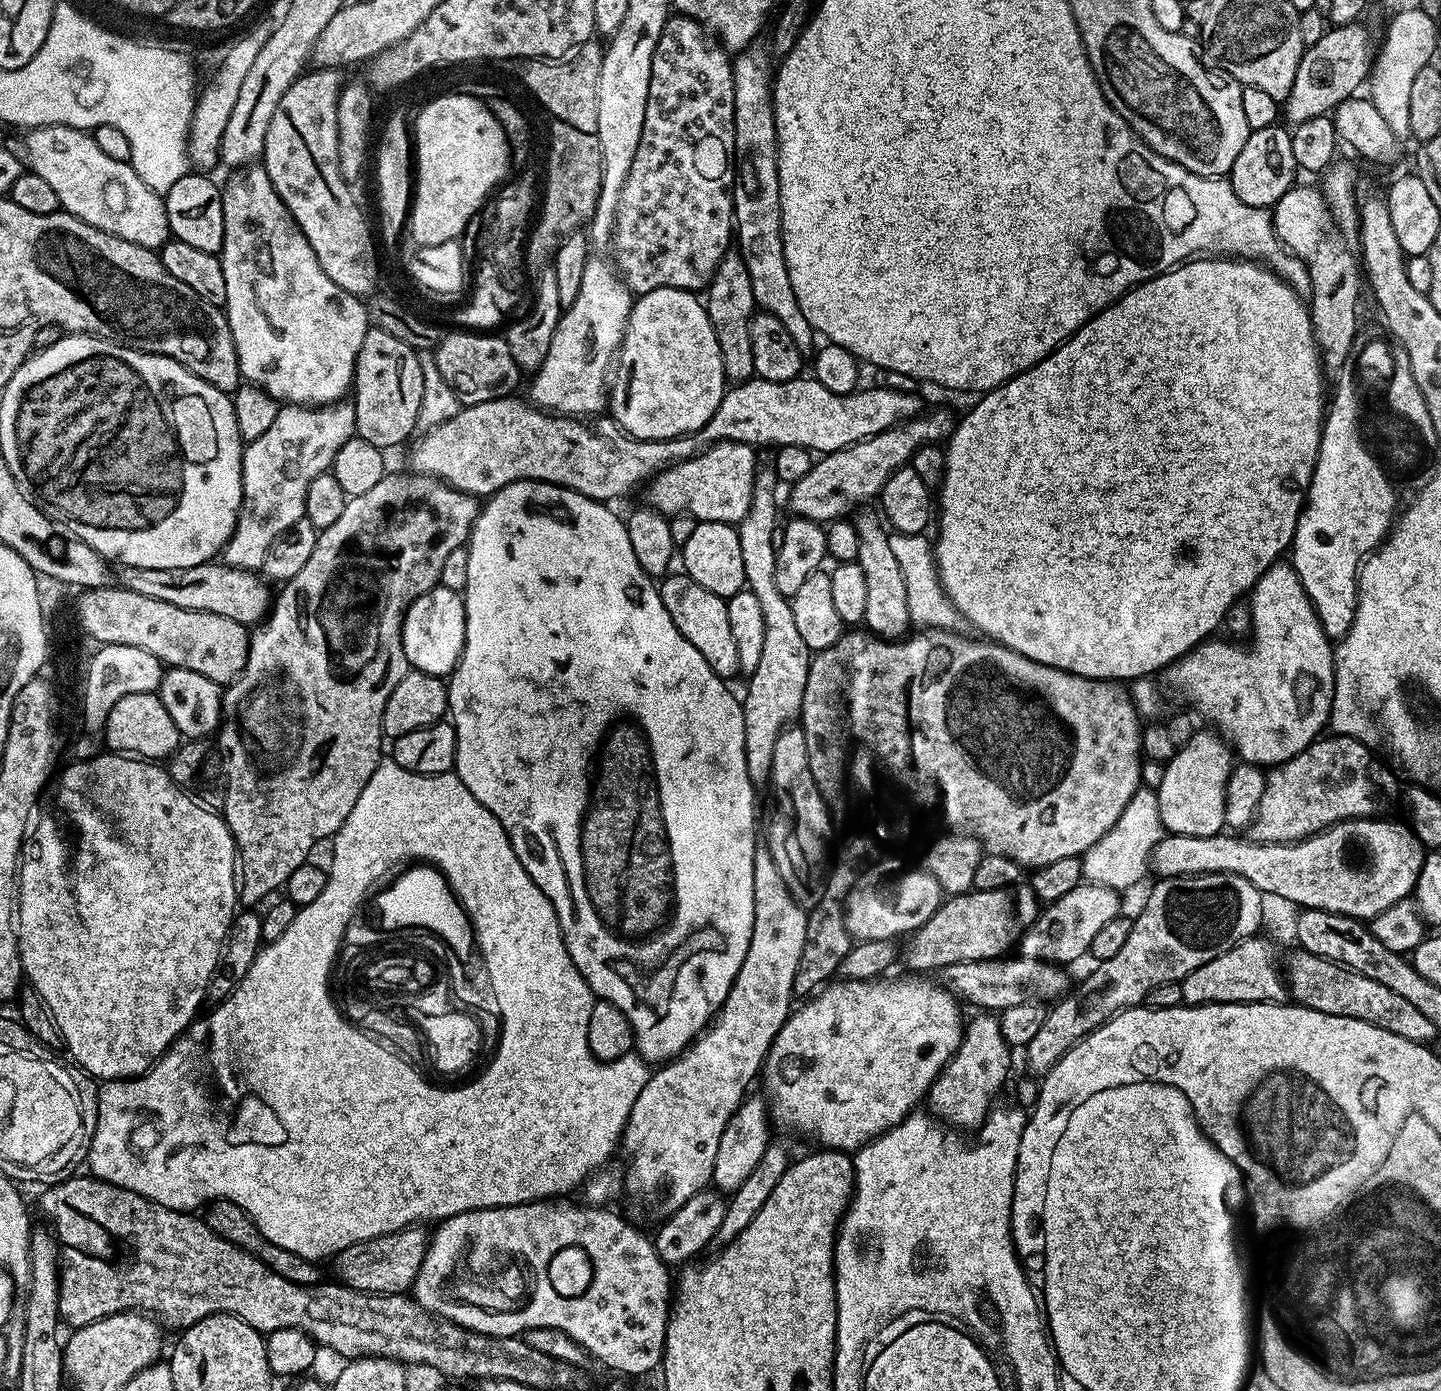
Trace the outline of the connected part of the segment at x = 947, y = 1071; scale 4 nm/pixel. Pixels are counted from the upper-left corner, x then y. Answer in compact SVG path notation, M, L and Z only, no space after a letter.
M992 1014L976 1015L980 1016L967 1021L958 1050L938 1073L926 1097L931 1115L956 1130L979 1129L994 1107L992 1099L1003 1090L1012 1072L1014 1052L1006 1038L1002 1038L999 1019Z

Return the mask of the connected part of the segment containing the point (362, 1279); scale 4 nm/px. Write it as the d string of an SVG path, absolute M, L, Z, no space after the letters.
M420 1226L404 1228L400 1232L391 1232L346 1246L346 1250L337 1252L334 1257L335 1279L347 1288L369 1292L375 1296L398 1296L407 1293L414 1278L418 1278L418 1270L426 1258L430 1241L429 1233L422 1229Z

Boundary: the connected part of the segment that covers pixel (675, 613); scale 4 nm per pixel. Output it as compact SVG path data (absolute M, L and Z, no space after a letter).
M686 574L672 575L665 575L658 584L666 614L670 614L674 626L678 626L686 642L690 642L690 646L694 646L694 650L698 650L698 654L706 658L706 666L710 666L714 674L721 678L737 675L740 672L738 650L734 646L734 633L730 631L730 618L726 615L727 599L718 594L710 594L706 586L698 586L698 582L694 582L694 578Z

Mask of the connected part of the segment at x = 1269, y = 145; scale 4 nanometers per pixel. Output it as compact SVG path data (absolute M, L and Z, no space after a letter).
M1279 123L1266 126L1262 130L1249 131L1246 146L1242 146L1238 158L1230 173L1230 187L1246 206L1271 209L1294 186L1292 180L1298 176L1294 162L1292 133L1287 127L1280 128Z

